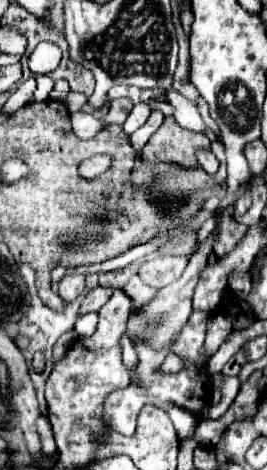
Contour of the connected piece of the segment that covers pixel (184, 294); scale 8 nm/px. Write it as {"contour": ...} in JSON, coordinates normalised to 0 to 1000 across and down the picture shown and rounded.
{"contour":[[[801,485],[794,498],[787,498],[764,515],[749,515],[749,523],[742,523],[742,528],[727,532],[727,540],[712,545],[712,557],[704,557],[704,566],[697,566],[689,583],[682,583],[659,600],[644,600],[644,604],[629,604],[622,613],[607,613],[607,617],[592,621],[592,630],[584,630],[547,655],[532,655],[532,664],[487,668],[487,677],[479,677],[479,711],[487,711],[487,715],[532,711],[539,723],[554,723],[569,740],[614,740],[614,736],[637,732],[637,723],[644,723],[652,715],[667,715],[667,706],[682,702],[682,694],[689,694],[697,681],[712,677],[712,664],[719,664],[719,626],[727,626],[734,600],[742,600],[742,591],[749,591],[749,579],[764,574],[764,566],[779,562],[787,540],[801,536],[801,498],[809,498],[809,494],[816,494],[816,485]]]}

